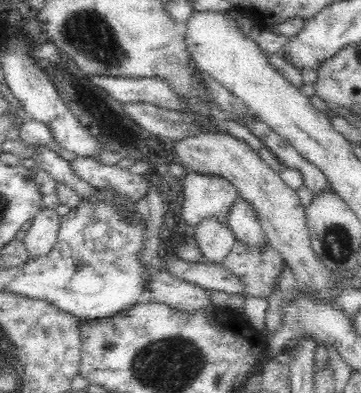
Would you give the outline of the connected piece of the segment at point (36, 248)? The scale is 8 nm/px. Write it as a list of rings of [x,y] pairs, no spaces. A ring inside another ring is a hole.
[[[49,208],[40,209],[32,217],[31,226],[24,236],[24,246],[30,257],[41,257],[54,249],[61,218],[55,210]]]

